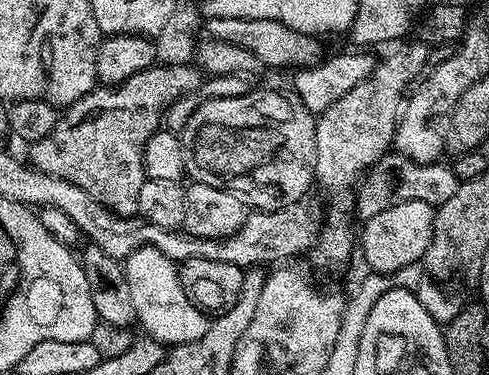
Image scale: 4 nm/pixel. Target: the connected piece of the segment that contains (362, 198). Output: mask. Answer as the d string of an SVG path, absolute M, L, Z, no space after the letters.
M389 154L374 162L360 177L355 189L356 212L361 221L366 221L374 218L374 214L382 214L382 210L390 210L390 206L398 206L398 202L426 202L437 209L454 195L457 183L447 163L419 164L405 156Z

